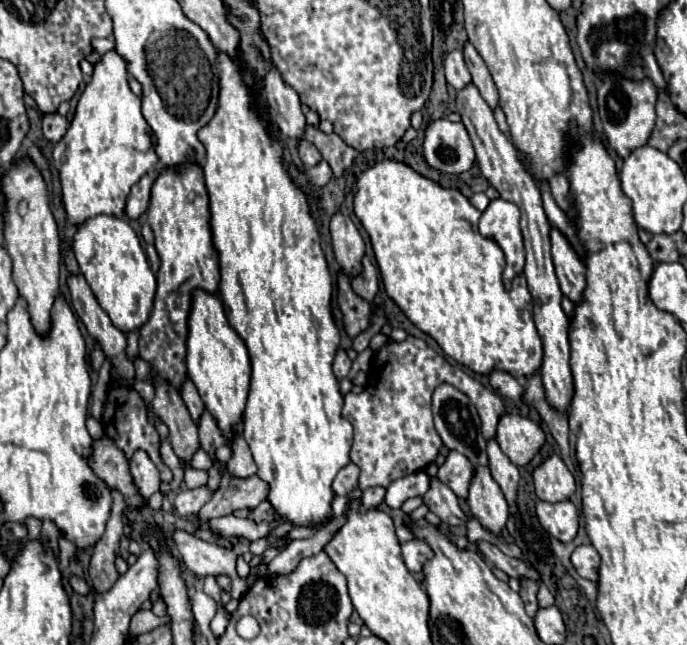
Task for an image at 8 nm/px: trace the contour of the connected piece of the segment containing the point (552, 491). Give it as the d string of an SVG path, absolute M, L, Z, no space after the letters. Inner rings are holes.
M550 455L544 463L540 463L534 469L532 477L534 477L536 495L548 503L570 499L576 491L574 477L558 455Z

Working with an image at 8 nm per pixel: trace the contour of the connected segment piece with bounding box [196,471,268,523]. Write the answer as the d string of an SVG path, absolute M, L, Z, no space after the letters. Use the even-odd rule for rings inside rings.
M228 471L222 473L222 483L214 497L198 511L200 521L210 521L214 517L230 515L236 509L252 509L258 503L262 503L268 497L268 485L260 481L260 477L252 475L246 479L234 479L228 475Z

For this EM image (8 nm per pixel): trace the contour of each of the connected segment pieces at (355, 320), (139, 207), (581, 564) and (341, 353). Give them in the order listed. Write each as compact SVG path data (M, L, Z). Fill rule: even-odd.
M344 271L338 273L338 307L342 311L344 329L350 337L356 337L360 331L368 329L372 307L352 291L350 277Z
M144 175L144 177L132 187L132 191L130 191L130 195L128 195L128 201L126 201L126 209L124 209L128 219L138 219L138 217L148 209L152 183L154 183L154 177Z
M580 545L572 553L572 565L576 573L584 579L598 581L598 569L600 569L600 555L592 545Z
M338 349L336 359L334 359L334 365L332 365L334 375L336 375L338 381L342 381L344 377L348 377L348 373L350 373L350 365L352 365L352 361L348 359L346 351L344 351L344 349Z

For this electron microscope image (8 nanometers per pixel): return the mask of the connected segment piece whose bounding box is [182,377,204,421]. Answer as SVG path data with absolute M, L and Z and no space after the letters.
M188 377L184 379L184 385L182 385L182 399L184 399L184 403L186 403L192 419L198 421L200 415L202 415L202 411L204 411L204 403L202 403L196 387L192 385L192 381Z

